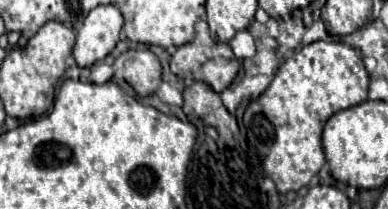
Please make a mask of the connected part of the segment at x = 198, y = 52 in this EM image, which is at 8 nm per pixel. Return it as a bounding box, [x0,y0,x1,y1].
[170,20,240,92]

